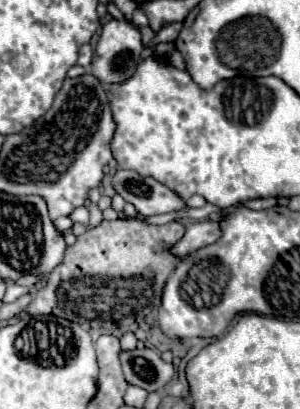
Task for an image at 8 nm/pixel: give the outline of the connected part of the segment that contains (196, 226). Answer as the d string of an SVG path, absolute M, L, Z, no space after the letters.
M201 220L201 222L187 222L185 236L173 246L173 252L183 258L193 250L209 246L221 236L221 222L219 220Z

